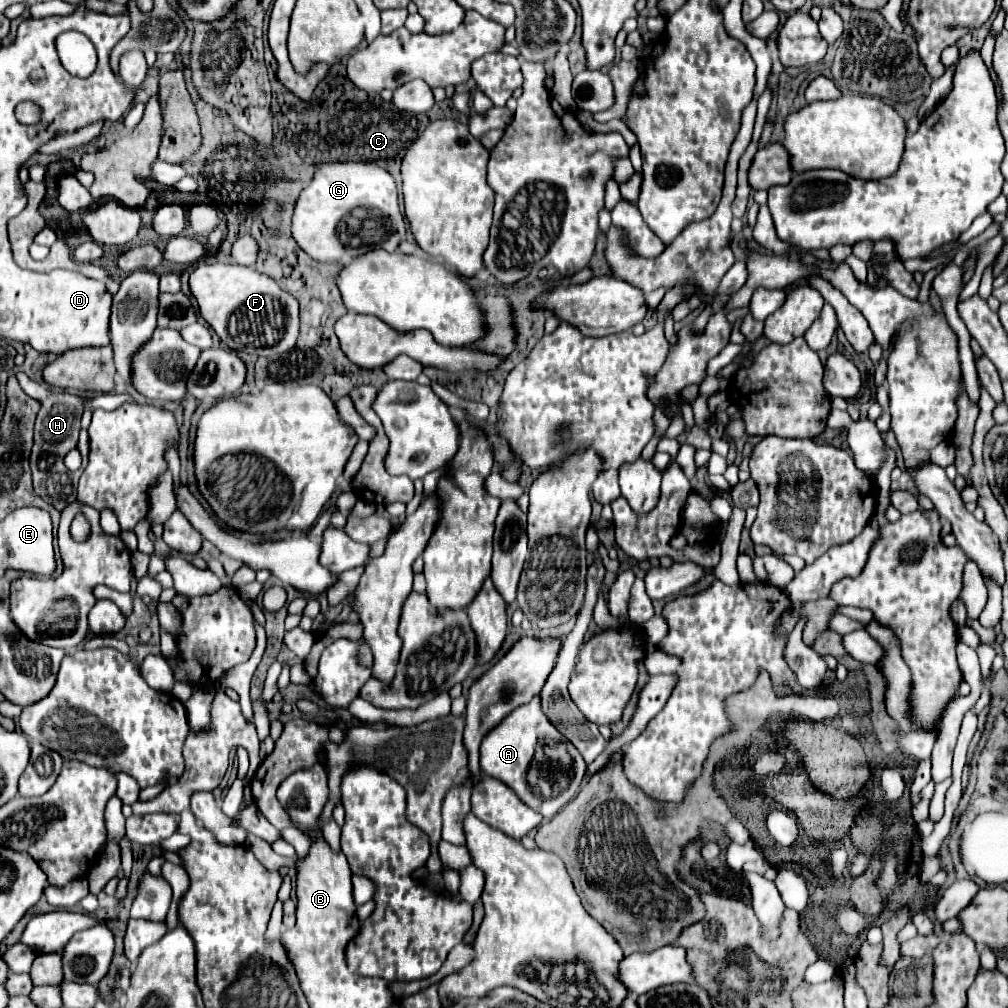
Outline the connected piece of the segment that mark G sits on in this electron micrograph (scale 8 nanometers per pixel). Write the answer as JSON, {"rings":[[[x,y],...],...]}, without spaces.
{"rings":[[[337,162],[331,166],[321,166],[311,184],[301,190],[295,210],[291,234],[297,246],[307,252],[317,262],[347,262],[355,256],[355,248],[341,244],[337,236],[339,222],[355,208],[377,208],[389,220],[403,220],[397,202],[397,186],[385,168],[373,162]]]}

